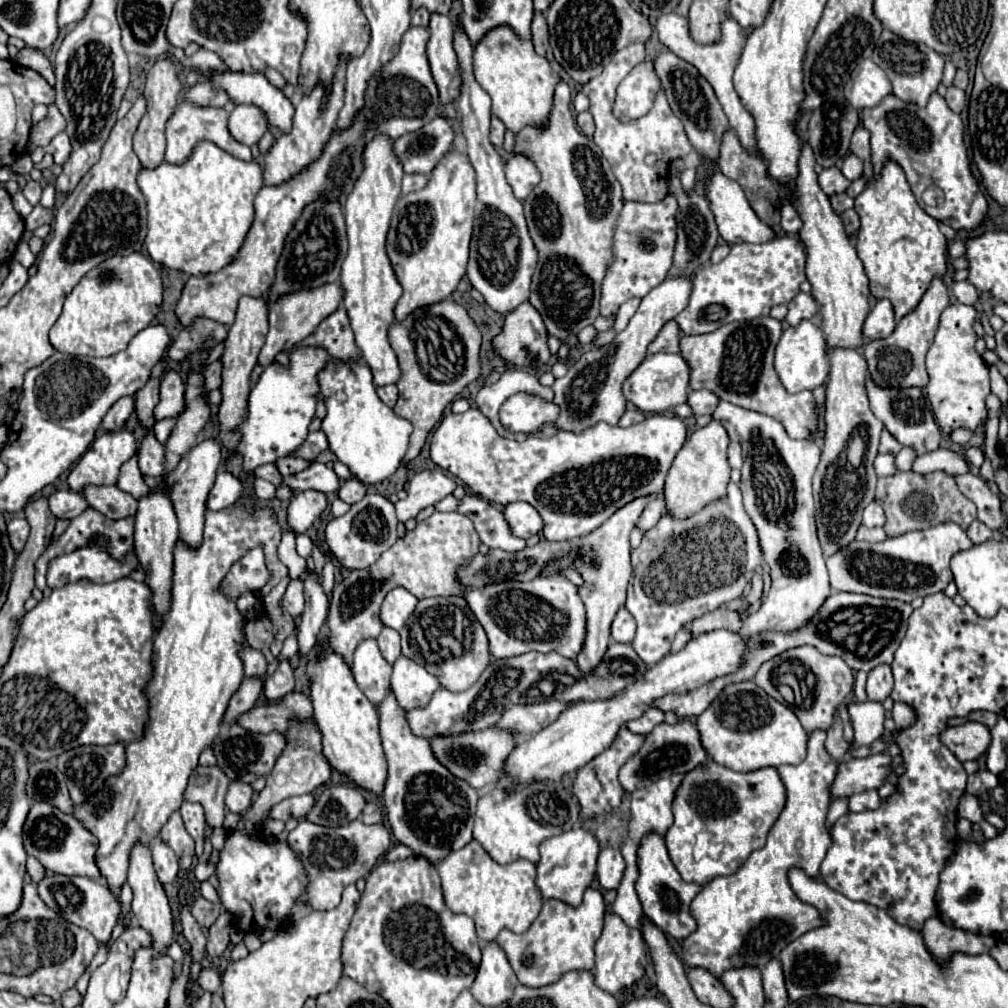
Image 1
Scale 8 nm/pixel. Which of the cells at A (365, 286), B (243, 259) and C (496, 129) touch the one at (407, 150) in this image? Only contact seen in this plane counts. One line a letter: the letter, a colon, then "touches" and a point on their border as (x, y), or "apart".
A: touches (398, 158)
B: touches (416, 129)
C: apart

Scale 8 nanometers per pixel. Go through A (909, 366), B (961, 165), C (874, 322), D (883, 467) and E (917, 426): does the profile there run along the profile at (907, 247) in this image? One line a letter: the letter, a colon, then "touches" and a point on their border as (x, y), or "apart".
A: touches (921, 297)
B: touches (880, 176)
C: touches (891, 306)
D: apart
E: apart

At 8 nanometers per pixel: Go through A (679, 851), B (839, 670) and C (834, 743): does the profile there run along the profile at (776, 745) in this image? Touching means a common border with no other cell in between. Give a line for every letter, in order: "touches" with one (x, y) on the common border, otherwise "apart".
A: touches (738, 770)
B: touches (782, 703)
C: apart

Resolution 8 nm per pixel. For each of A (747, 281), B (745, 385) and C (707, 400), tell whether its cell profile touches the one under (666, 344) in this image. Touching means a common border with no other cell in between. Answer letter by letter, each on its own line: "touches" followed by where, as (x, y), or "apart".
A: touches (678, 326)
B: touches (679, 344)
C: apart

